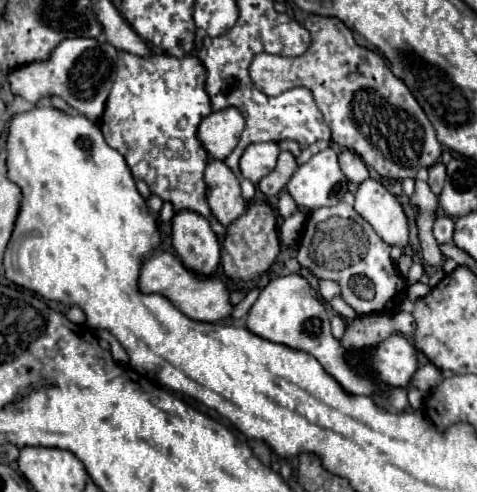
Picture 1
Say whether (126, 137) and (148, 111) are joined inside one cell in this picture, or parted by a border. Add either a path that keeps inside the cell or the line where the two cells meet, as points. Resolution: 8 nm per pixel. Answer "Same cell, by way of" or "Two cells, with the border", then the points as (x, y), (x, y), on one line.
Same cell, by way of (133, 129)

